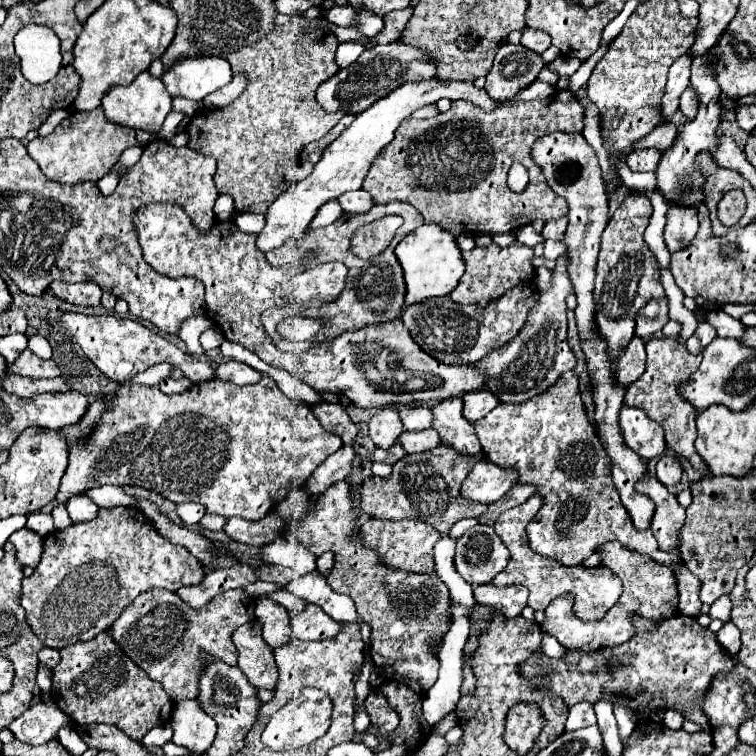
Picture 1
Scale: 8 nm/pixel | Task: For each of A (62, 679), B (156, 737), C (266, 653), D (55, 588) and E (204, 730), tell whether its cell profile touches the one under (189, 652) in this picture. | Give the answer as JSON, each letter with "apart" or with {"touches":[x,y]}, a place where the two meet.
{"A":{"touches":[140,667]},"B":"apart","C":{"touches":[233,641]},"D":{"touches":[138,596]},"E":{"touches":[185,699]}}

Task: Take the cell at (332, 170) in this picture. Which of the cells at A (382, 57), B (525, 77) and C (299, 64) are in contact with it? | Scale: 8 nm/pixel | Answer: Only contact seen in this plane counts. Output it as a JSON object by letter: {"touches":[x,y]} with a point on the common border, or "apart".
{"A":{"touches":[395,89]},"B":{"touches":[507,99]},"C":{"touches":[276,198]}}

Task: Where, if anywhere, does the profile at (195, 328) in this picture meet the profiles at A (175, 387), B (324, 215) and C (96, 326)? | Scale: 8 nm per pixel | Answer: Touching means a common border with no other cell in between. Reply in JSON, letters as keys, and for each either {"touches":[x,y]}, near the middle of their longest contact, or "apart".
{"A":"apart","B":"apart","C":{"touches":[192,354]}}

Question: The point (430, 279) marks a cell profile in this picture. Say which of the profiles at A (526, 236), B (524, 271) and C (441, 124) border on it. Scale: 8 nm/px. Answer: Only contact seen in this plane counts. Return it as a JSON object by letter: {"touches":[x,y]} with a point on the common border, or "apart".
{"A":"apart","B":{"touches":[462,274]},"C":{"touches":[441,227]}}

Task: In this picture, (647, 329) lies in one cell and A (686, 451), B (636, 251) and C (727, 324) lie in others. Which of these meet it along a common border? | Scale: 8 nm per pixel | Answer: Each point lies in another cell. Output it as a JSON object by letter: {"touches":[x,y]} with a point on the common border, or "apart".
{"A":{"touches":[652,336]},"B":{"touches":[643,307]},"C":"apart"}

